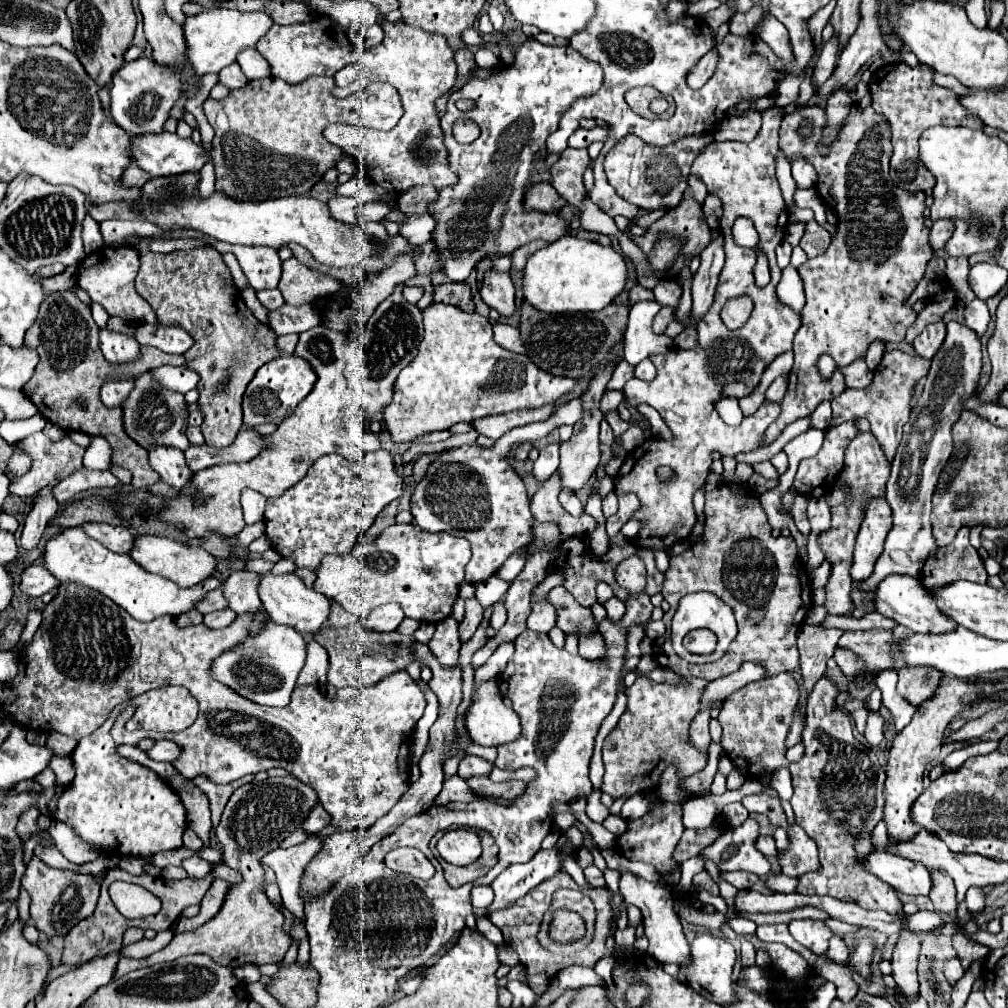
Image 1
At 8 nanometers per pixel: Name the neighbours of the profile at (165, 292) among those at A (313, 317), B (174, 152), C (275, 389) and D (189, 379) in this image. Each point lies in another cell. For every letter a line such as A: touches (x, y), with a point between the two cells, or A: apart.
A: touches (272, 329)
B: apart
C: touches (249, 382)
D: touches (194, 372)

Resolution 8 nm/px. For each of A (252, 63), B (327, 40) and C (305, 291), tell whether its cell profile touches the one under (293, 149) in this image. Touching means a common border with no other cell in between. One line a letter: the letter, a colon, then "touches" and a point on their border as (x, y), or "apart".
A: touches (259, 78)
B: touches (301, 81)
C: apart

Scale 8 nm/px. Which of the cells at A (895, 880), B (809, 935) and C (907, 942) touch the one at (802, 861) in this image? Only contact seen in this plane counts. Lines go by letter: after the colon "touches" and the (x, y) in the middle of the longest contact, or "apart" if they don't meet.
A: apart
B: apart
C: touches (816, 848)

